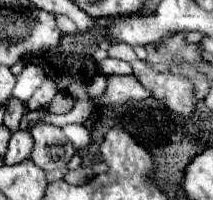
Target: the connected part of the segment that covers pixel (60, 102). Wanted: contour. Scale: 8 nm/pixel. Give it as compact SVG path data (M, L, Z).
M59 93L59 95L55 95L53 101L47 103L43 109L47 109L49 113L69 113L69 111L73 109L73 105L75 105L75 101L73 101L69 95Z

